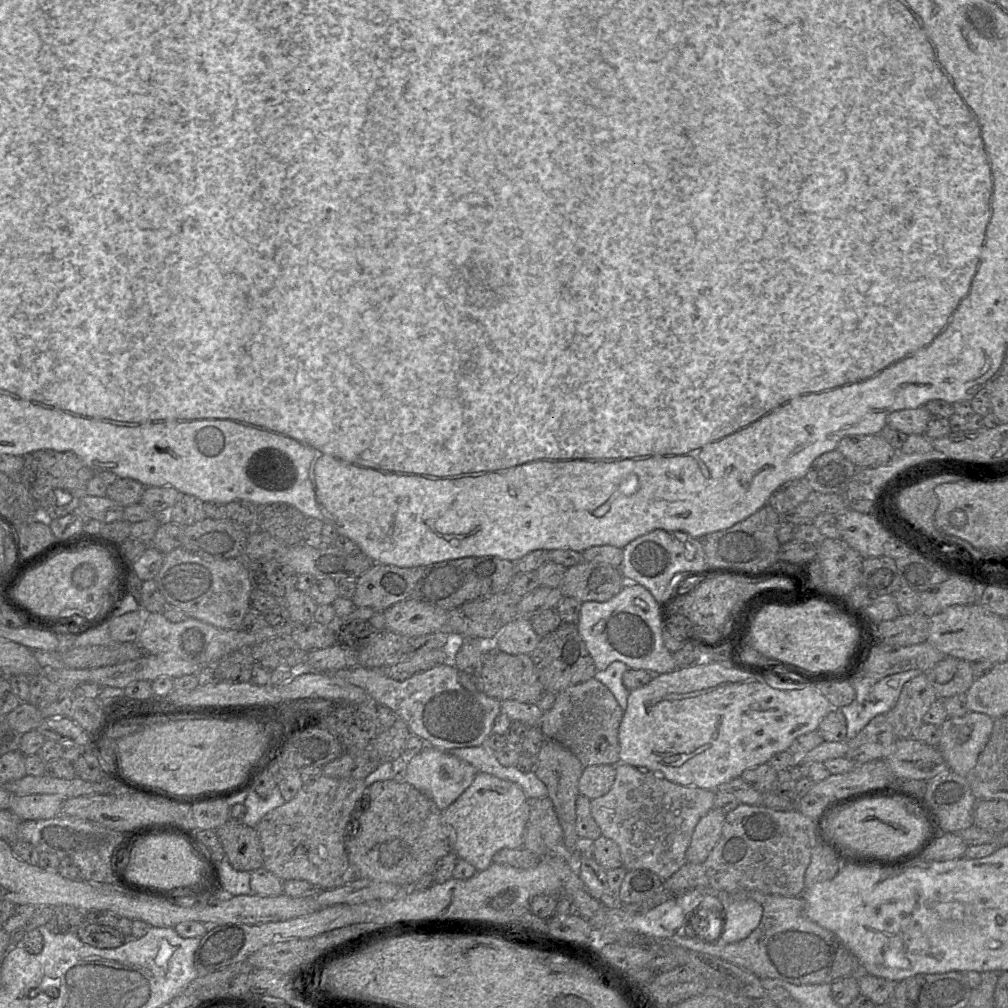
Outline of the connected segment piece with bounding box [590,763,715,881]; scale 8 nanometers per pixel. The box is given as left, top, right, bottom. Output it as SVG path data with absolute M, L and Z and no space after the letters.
M618 763L615 771L615 780L608 793L591 800L591 814L602 835L612 839L618 845L622 866L627 871L647 869L664 881L686 863L686 851L693 831L700 819L714 808L715 791L687 788L673 783L661 775L648 770L640 770L638 767L625 763Z

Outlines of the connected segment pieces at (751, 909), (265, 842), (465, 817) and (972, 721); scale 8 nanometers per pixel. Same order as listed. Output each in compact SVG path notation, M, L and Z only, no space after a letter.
M752 899L730 902L724 909L724 924L718 940L712 944L726 945L741 941L757 928L762 907Z
M325 775L303 785L292 800L268 812L255 827L262 847L262 867L282 881L305 880L320 889L332 889L357 880L357 873L346 854L344 829L356 812L356 801L365 789L363 779L330 778Z
M478 773L461 796L442 811L442 822L451 850L477 871L489 868L494 863L493 856L499 850L523 847L528 818L528 798L523 789L513 782L487 773Z
M968 711L963 716L948 717L939 726L937 748L951 771L966 777L989 741L993 724L989 715Z

